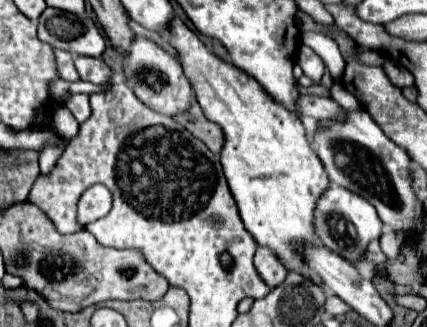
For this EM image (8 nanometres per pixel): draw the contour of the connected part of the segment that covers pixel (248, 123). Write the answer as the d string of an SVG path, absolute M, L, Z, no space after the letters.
M178 16L172 18L168 42L176 50L184 74L192 80L196 100L200 100L206 118L224 132L220 162L244 226L260 246L272 248L288 270L308 270L296 246L300 240L316 242L312 214L316 200L328 188L328 176L310 146L300 116L280 108L250 74L210 52Z

